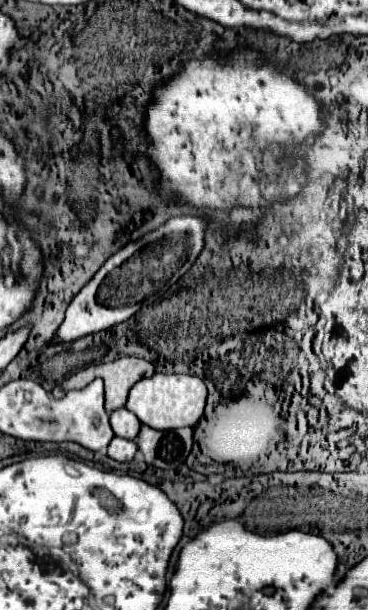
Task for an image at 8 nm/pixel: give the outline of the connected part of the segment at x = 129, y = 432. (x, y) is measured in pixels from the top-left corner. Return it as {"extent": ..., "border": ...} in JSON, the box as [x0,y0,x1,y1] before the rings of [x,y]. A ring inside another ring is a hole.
{"extent":[109,408,141,440],"border":[[[127,408],[115,410],[115,412],[109,416],[109,422],[111,422],[113,434],[115,434],[115,436],[121,436],[121,438],[127,438],[127,440],[135,440],[135,438],[137,438],[137,432],[139,432],[139,428],[141,428],[137,416],[135,416],[133,412],[129,412]]]}

